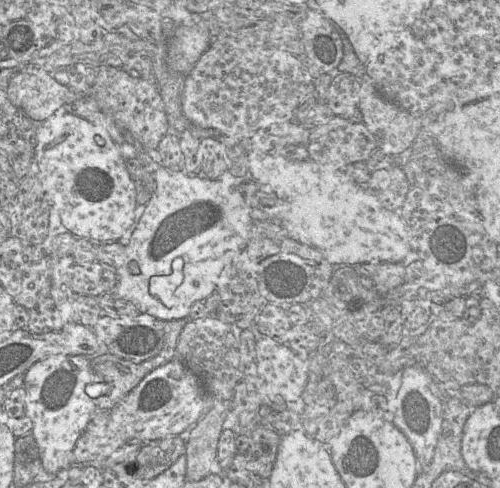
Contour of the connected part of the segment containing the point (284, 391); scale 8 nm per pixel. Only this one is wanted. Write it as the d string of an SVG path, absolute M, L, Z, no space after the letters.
M263 337L255 343L254 363L256 374L273 393L283 398L285 404L301 397L309 372L307 359L287 346Z

